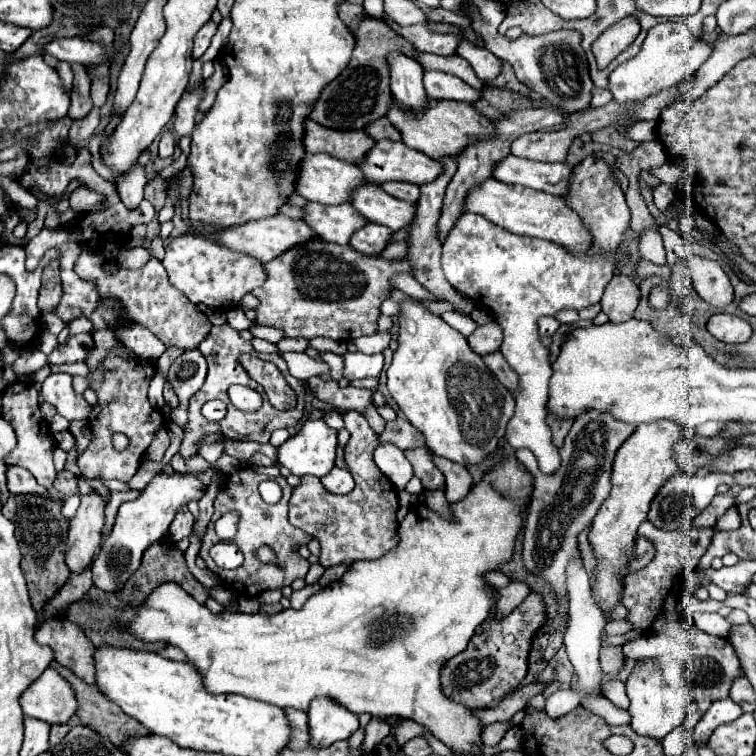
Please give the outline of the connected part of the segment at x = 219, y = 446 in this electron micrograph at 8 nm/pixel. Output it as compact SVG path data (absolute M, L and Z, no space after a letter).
M217 441L217 443L209 443L209 445L203 445L203 447L199 449L199 455L201 455L205 461L209 461L211 465L215 465L215 463L219 461L221 453L223 453L223 443L221 443L221 441Z

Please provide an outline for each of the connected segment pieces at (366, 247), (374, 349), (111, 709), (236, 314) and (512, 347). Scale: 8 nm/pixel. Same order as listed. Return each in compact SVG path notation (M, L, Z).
M367 223L363 225L363 229L357 229L351 235L349 247L355 247L363 255L379 255L385 249L389 237L391 237L391 229L377 223Z
M375 333L375 335L369 335L369 337L359 337L355 341L349 341L347 351L349 353L373 355L373 353L381 353L383 349L387 349L389 341L391 341L389 333Z
M53 661L51 667L57 669L67 679L67 683L73 687L77 695L77 705L79 705L77 717L81 719L83 725L91 725L97 733L101 733L103 737L109 737L111 743L115 743L117 747L127 735L149 733L135 719L127 717L115 703L107 701L107 697L103 697L93 685L87 685L83 679L79 679L71 669L59 665L57 661Z
M239 307L227 311L227 323L229 323L233 329L237 329L237 331L249 329L249 327L253 325L253 321L249 321L249 319L245 317L245 313L243 313Z
M587 155L573 165L567 185L563 199L575 213L579 213L593 237L587 257L577 257L569 249L547 239L499 229L475 213L463 213L463 217L459 217L457 225L453 225L451 233L445 237L442 248L442 269L451 285L473 301L481 301L483 307L493 311L495 321L503 327L501 353L519 377L517 391L513 393L517 407L507 423L505 439L515 449L531 449L539 461L541 473L555 473L561 459L545 421L553 363L549 359L549 349L539 341L537 321L539 317L555 315L561 309L585 309L599 303L605 285L615 275L615 249L619 249L631 229L631 211L623 189L603 157Z

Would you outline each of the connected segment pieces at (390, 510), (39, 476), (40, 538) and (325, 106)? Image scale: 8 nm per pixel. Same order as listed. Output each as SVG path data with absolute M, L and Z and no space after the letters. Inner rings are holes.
M355 411L345 413L343 421L345 429L351 433L343 455L345 465L353 473L355 489L347 495L333 495L317 477L305 475L301 477L301 483L293 487L293 495L289 499L291 525L313 535L321 543L319 563L325 569L341 563L349 565L355 559L377 559L397 543L397 491L373 461L373 451L379 445L379 437L369 427L367 419Z
M15 381L3 391L3 405L1 405L1 417L9 421L17 433L17 447L5 457L7 465L19 465L31 471L31 475L37 479L43 487L53 487L55 481L55 467L53 467L53 443L49 435L43 431L41 423L41 411L39 411L39 393L31 381Z
M11 495L3 505L3 515L15 523L15 537L21 547L21 569L29 587L29 597L35 611L65 585L69 579L69 569L65 563L65 543L69 531L69 519L61 513L63 501L51 497L31 497L31 495Z
M365 17L357 25L353 37L355 37L355 51L349 65L343 69L339 77L335 77L335 81L331 81L323 89L309 115L309 119L331 129L363 129L367 123L385 117L387 107L391 103L389 69L385 63L385 55L389 51L403 51L405 55L413 57L415 53L413 45L395 35L383 19Z

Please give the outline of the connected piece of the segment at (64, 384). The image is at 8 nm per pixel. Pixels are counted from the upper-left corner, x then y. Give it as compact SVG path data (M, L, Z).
M51 373L41 385L43 401L57 407L57 413L65 419L89 419L91 405L83 399L83 395L75 395L71 387L71 375L67 373Z

